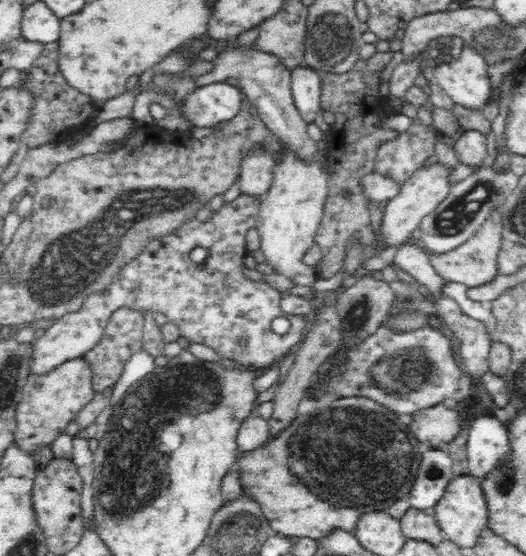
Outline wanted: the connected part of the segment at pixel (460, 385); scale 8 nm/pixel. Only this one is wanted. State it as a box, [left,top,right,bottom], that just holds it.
[308,318,473,419]

